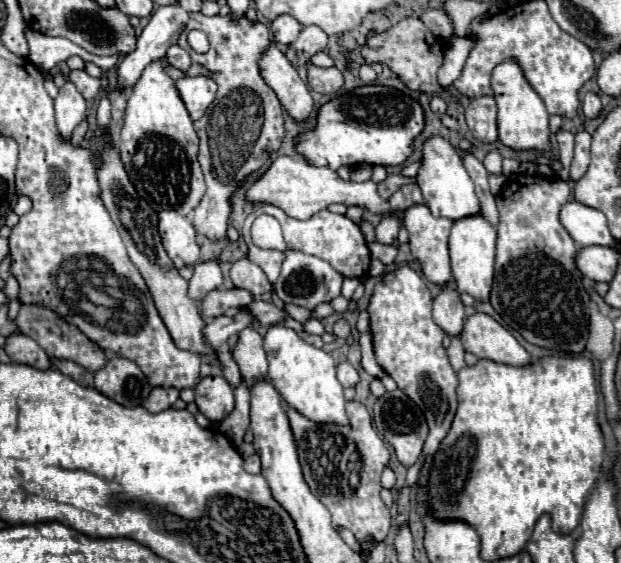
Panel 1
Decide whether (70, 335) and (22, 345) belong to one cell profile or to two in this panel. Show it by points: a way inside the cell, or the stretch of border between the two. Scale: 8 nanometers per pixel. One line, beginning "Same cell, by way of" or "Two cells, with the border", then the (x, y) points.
Two cells, with the border (19, 333), (25, 334), (26, 336), (30, 336), (30, 338), (33, 338), (46, 351), (46, 354), (48, 354), (48, 356), (51, 357), (53, 361)

